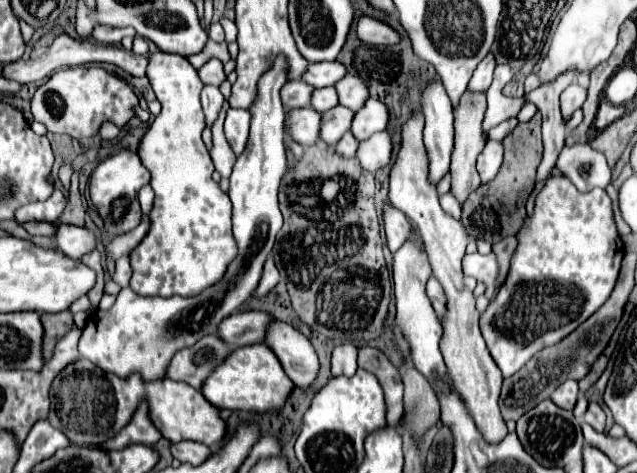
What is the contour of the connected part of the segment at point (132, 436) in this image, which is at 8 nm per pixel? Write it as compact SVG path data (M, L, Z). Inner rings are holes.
M145 401L139 403L137 411L133 413L131 421L115 435L115 439L107 439L99 449L103 451L115 451L123 449L131 443L143 443L143 445L155 445L161 439L161 431L153 427L153 421L149 419L149 405Z

